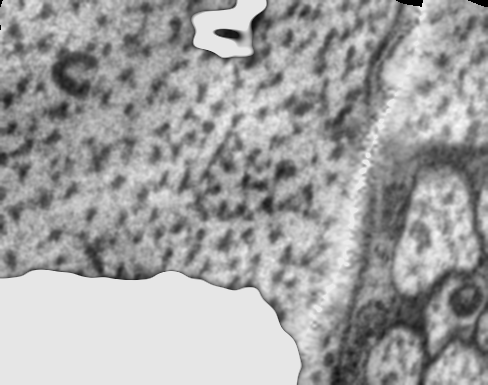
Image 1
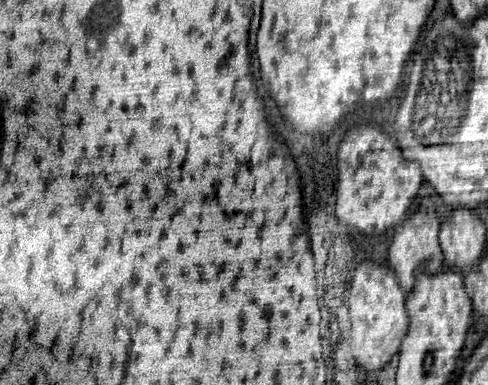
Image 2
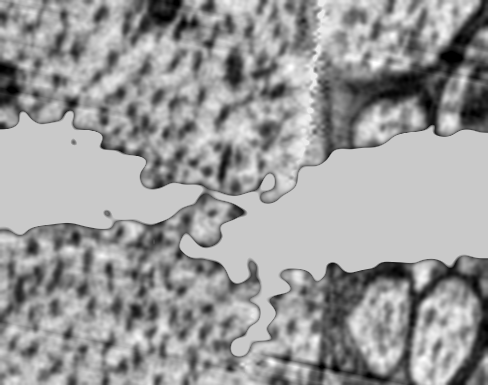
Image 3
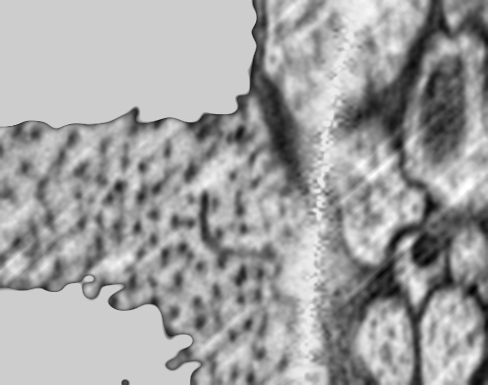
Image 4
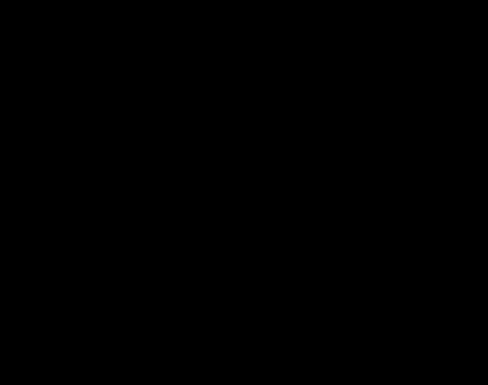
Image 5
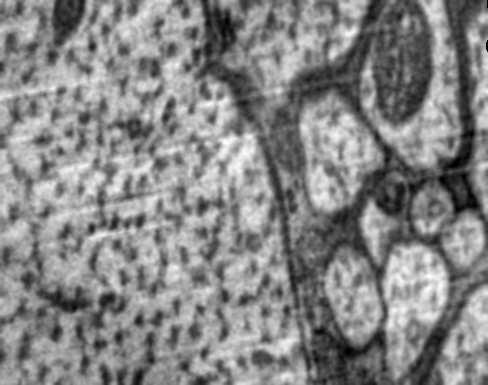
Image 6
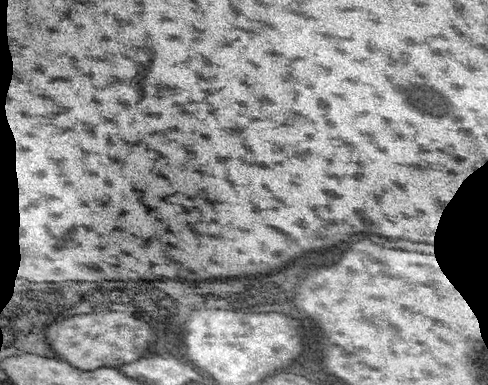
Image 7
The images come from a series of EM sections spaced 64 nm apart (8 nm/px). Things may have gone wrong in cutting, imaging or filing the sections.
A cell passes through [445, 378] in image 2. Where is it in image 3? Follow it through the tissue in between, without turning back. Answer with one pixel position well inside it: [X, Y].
[448, 321]

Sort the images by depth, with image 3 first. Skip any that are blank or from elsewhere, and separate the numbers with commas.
3, 4, 1, 6, 7, 2

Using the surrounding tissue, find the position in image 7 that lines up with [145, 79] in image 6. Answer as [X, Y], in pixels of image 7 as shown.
[350, 168]

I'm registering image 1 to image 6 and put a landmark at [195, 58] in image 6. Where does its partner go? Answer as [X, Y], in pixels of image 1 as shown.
[338, 117]

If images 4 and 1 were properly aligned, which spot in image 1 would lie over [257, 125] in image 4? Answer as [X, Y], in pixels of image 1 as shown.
[358, 122]

